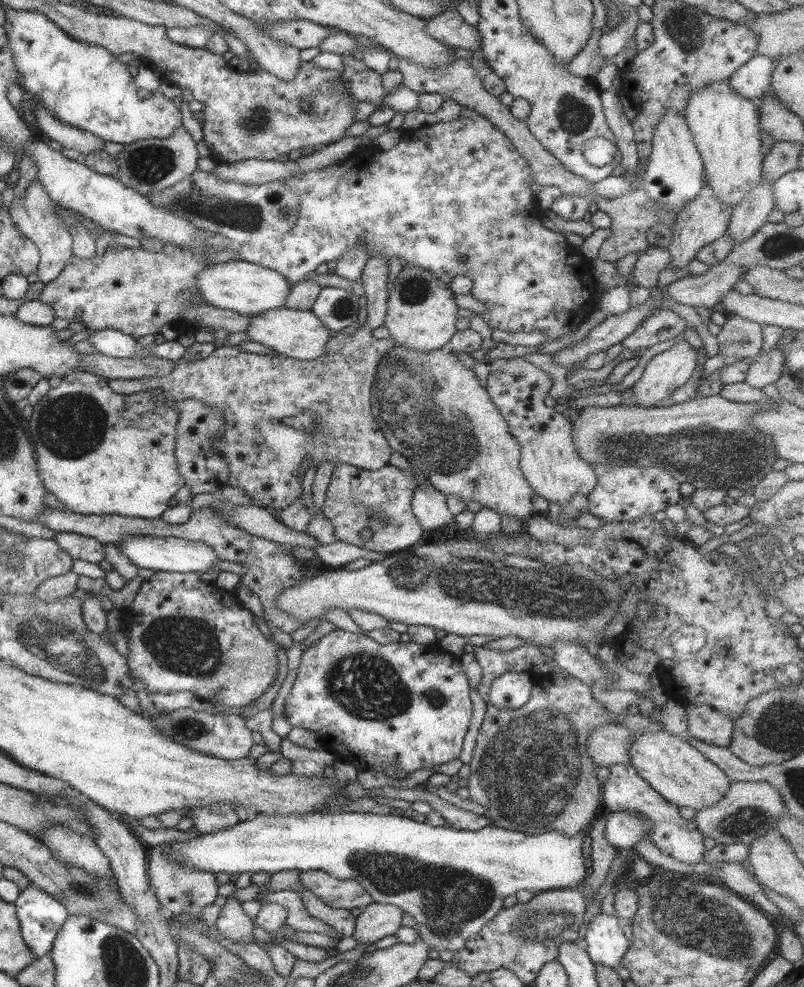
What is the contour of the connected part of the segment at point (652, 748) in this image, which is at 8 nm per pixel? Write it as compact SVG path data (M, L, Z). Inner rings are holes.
M662 729L654 733L636 734L633 739L630 747L631 765L666 801L698 811L720 802L728 793L731 780L724 771L683 737L672 736Z

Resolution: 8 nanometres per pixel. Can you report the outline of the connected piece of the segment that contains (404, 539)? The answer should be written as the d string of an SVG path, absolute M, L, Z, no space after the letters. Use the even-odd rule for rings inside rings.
M336 465L323 504L324 517L334 525L336 541L374 552L395 553L423 542L427 536L418 525L411 505L418 486L419 481L408 469L387 465L373 471ZM364 529L370 529L374 535L363 539L361 532Z

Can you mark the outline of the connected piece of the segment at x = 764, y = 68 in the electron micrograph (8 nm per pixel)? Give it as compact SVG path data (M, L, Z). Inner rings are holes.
M757 54L748 60L728 79L730 86L748 100L758 101L764 94L772 91L771 82L774 72L774 60Z

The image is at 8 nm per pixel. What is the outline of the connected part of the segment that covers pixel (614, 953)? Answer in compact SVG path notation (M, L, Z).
M604 912L590 918L584 948L594 964L614 970L621 965L629 949L623 923L622 918Z

